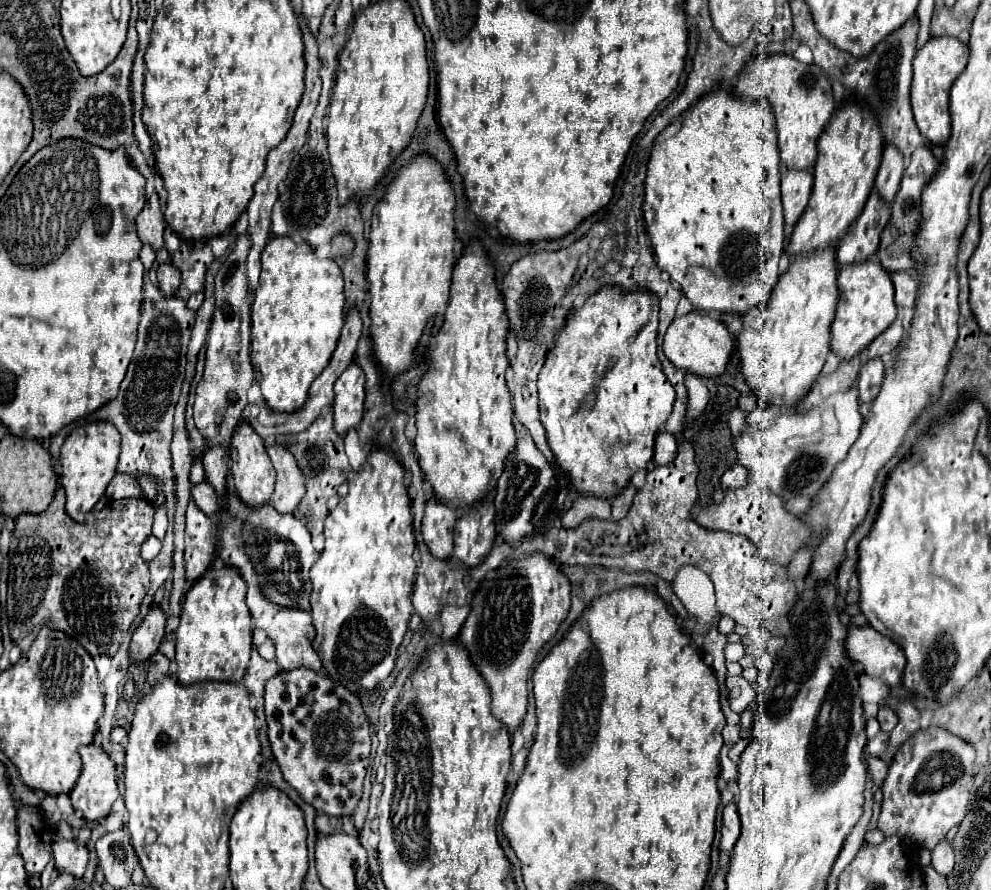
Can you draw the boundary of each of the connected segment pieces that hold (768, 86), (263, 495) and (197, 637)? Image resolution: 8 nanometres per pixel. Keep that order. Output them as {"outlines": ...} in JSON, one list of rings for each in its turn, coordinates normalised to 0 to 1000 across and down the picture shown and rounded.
{"outlines":[[[[796,61],[763,64],[752,72],[740,101],[744,110],[760,110],[780,121],[786,151],[786,173],[794,189],[814,191],[824,180],[824,157],[843,126],[843,112],[837,88],[822,72],[808,72]]],[[[249,474],[241,476],[235,485],[233,494],[233,537],[235,537],[235,551],[241,557],[243,564],[255,571],[263,571],[271,564],[275,555],[275,544],[277,544],[277,528],[273,524],[273,517],[267,508],[267,499],[261,490],[257,490],[257,483],[249,479]]],[[[233,636],[213,638],[191,661],[177,712],[177,762],[181,769],[189,771],[203,764],[243,766],[253,735],[253,690],[247,679],[247,667],[249,658]]]]}

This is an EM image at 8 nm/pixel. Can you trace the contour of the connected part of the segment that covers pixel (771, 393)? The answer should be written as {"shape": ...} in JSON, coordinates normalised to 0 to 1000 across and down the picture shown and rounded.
{"shape":[[[843,281],[806,290],[788,308],[776,339],[752,353],[752,371],[744,378],[748,420],[764,447],[766,458],[804,458],[828,420],[837,398],[837,366],[843,357],[845,303]]]}

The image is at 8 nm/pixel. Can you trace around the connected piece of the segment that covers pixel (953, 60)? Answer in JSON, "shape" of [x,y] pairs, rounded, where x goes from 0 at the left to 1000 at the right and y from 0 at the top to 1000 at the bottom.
{"shape":[[[962,40],[939,43],[931,54],[923,58],[921,65],[921,94],[919,94],[919,119],[923,126],[923,137],[927,148],[939,162],[954,162],[960,151],[958,135],[958,101],[966,85],[972,81],[978,67],[978,54]]]}

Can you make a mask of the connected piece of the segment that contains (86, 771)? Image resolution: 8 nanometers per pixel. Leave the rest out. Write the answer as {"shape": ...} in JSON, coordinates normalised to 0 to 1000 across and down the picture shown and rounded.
{"shape":[[[98,836],[82,838],[80,847],[84,854],[84,865],[76,885],[70,890],[74,908],[88,921],[106,919],[112,912],[114,901],[120,897],[116,858]]]}

